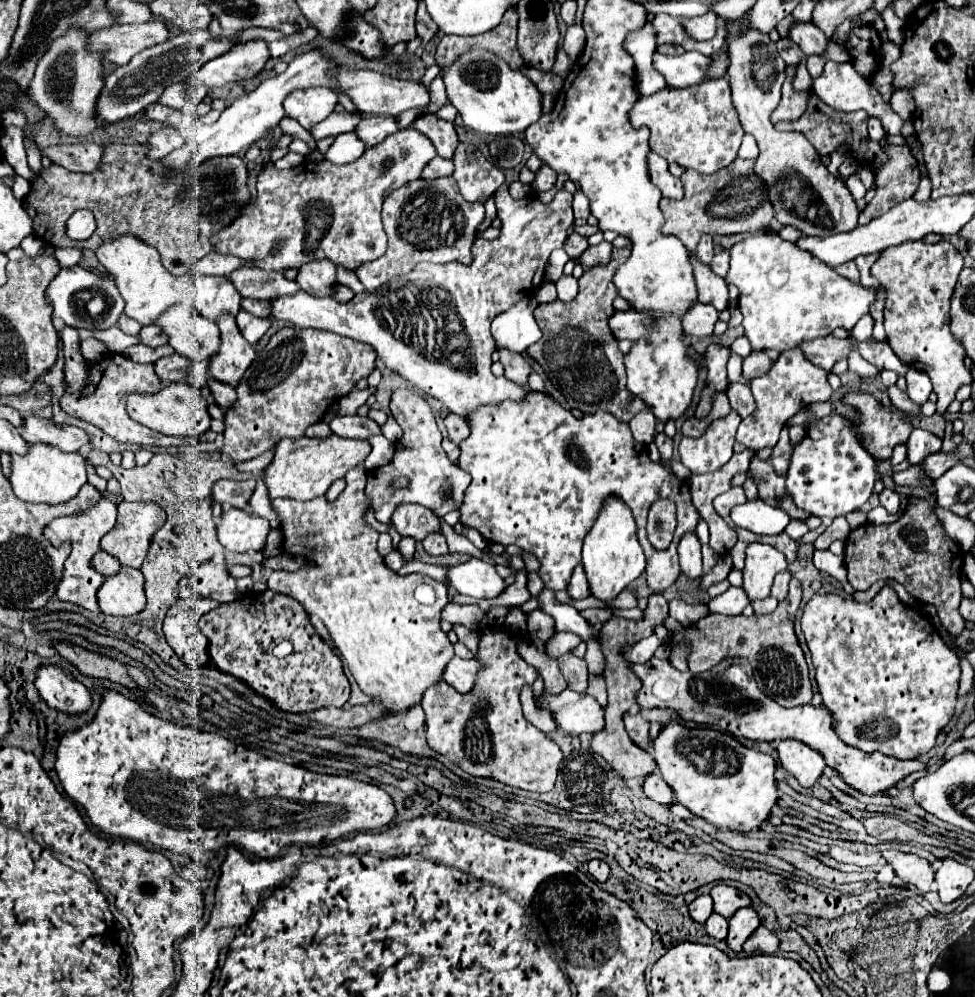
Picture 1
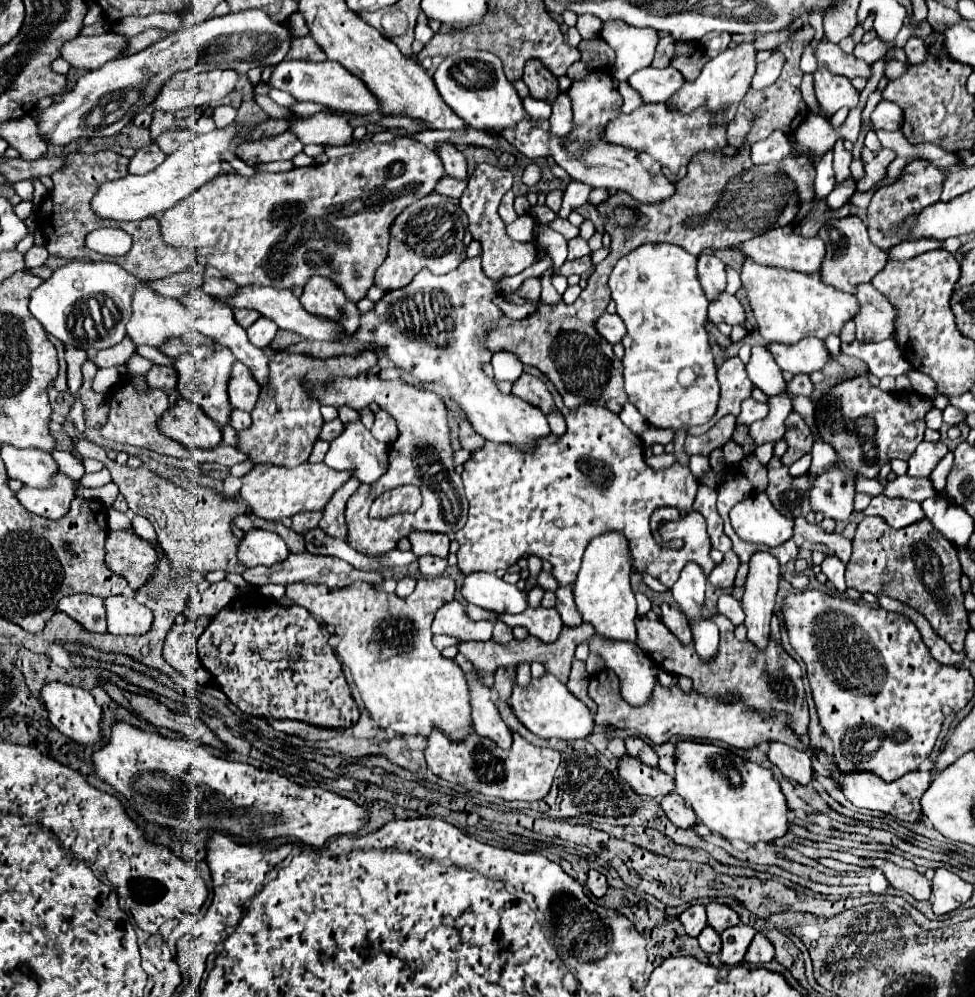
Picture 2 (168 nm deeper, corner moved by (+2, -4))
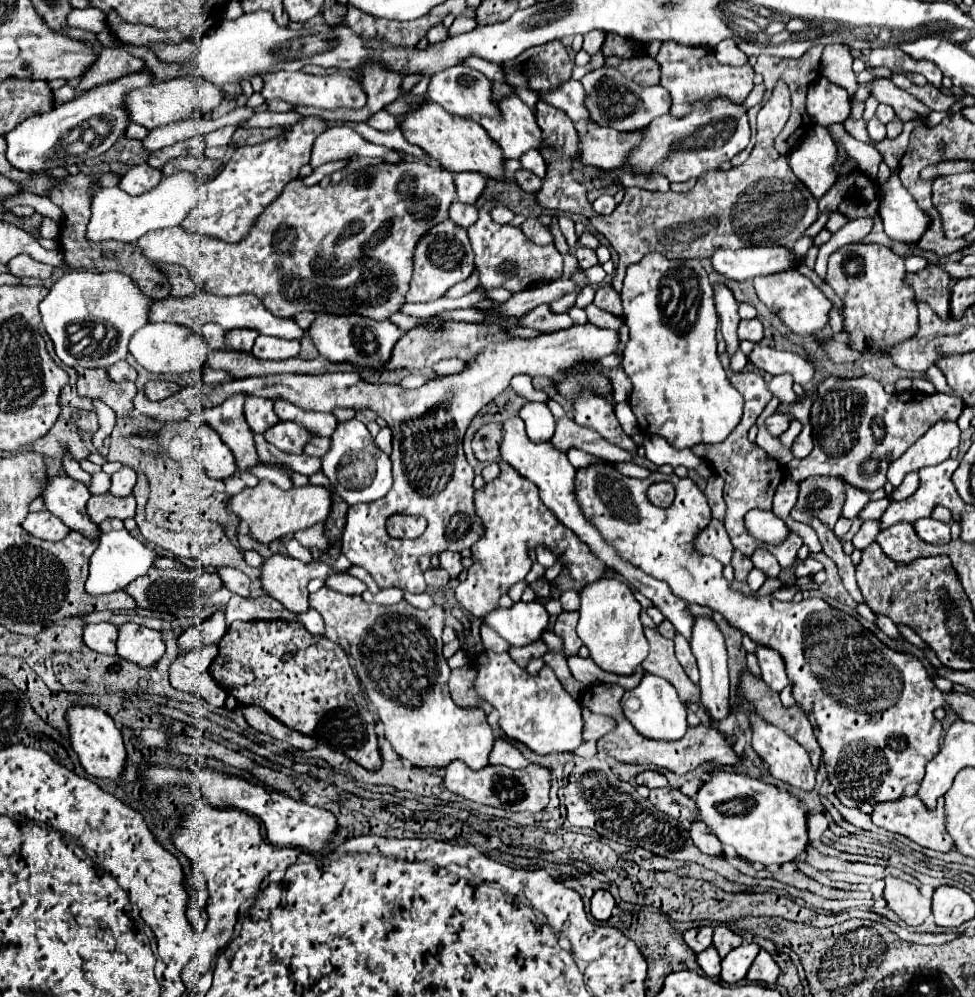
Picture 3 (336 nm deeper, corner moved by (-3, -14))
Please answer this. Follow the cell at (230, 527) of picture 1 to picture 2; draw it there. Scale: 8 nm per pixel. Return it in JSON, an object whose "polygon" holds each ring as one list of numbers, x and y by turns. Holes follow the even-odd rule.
{"polygon":[[255,529,249,531,237,549,237,557,245,567,257,567,257,565,277,565,283,563,291,555,287,543,271,531]]}

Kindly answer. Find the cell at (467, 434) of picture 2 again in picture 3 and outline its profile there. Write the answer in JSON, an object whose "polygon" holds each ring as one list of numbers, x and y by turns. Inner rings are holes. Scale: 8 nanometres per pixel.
{"polygon":[[498,423,482,425,472,439,472,449,474,449,476,459,482,463,496,461,496,457,500,455,498,451,500,439,502,439,502,429,498,427]]}

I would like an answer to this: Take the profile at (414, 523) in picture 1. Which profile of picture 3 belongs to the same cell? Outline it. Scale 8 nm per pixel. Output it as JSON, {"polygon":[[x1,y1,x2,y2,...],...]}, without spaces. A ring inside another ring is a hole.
{"polygon":[[444,551,440,557,440,567,446,569,450,573,450,577,458,577,458,573,462,571,462,563,460,563,460,553,452,553,452,551]]}

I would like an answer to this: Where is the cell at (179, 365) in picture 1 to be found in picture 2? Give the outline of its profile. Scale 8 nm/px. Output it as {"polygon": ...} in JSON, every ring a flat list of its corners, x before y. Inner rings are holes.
{"polygon":[[153,365,145,377,147,377,147,383,149,383,151,389,171,391,171,389,177,387,177,371,173,367]]}

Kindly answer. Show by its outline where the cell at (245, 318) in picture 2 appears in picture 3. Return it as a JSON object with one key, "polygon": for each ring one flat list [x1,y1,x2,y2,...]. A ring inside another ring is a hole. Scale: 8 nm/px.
{"polygon":[[234,329,226,333,226,349,234,349,234,351,252,351,252,345,256,341,260,333,258,331,250,331,250,329]]}

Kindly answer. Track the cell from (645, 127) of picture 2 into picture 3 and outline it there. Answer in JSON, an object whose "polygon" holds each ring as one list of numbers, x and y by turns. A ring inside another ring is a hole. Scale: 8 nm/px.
{"polygon":[[588,123,588,131,584,133,580,155,586,165,614,169,628,163,628,155,642,141,644,131,614,131,610,127,602,127,598,123]]}

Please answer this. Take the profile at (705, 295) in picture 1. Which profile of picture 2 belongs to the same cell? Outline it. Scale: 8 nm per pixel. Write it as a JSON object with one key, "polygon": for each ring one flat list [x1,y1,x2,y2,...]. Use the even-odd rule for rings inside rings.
{"polygon":[[723,293,721,299,717,299,709,305,709,321,715,325,719,325,719,323,741,325,745,321,745,309,737,301,735,295]]}

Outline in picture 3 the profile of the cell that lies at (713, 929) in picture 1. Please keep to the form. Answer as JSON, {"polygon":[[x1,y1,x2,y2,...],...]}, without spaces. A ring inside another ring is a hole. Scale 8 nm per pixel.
{"polygon":[[708,947,706,951,698,953,698,965,704,969,704,973,708,977,718,977,720,975,720,955,716,951,716,947]]}

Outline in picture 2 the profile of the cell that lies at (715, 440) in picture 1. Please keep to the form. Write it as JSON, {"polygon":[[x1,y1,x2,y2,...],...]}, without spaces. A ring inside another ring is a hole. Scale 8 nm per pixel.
{"polygon":[[691,457,689,467,691,467,691,471,693,471,695,477,701,477,709,469,709,459,707,457]]}

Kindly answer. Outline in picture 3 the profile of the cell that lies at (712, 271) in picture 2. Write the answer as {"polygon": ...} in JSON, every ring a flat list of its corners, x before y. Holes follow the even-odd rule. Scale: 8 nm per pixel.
{"polygon":[[724,283,714,285,714,301,716,301,718,319,720,319,720,329,722,329,726,345,728,345,726,351,728,351,728,355,734,355,734,351,738,349,738,343,740,343,740,339,736,337,736,327,740,321,738,303,736,303,732,291]]}

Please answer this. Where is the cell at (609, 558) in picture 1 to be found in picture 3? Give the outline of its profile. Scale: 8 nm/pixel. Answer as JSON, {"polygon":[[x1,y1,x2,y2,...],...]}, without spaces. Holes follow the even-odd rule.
{"polygon":[[602,577,580,591,580,621,578,621,578,637,590,649,590,657,594,663,618,675,630,675,642,659,648,655,648,641,642,633,640,623,640,603,634,599,632,591,626,583]]}

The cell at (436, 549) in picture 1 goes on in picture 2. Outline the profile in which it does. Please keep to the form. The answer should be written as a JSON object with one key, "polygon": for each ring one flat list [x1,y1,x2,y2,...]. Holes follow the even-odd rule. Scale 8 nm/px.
{"polygon":[[435,555,419,557,419,571,425,577,437,577,445,571,445,567,447,567,447,559,441,559,441,557,435,557]]}

